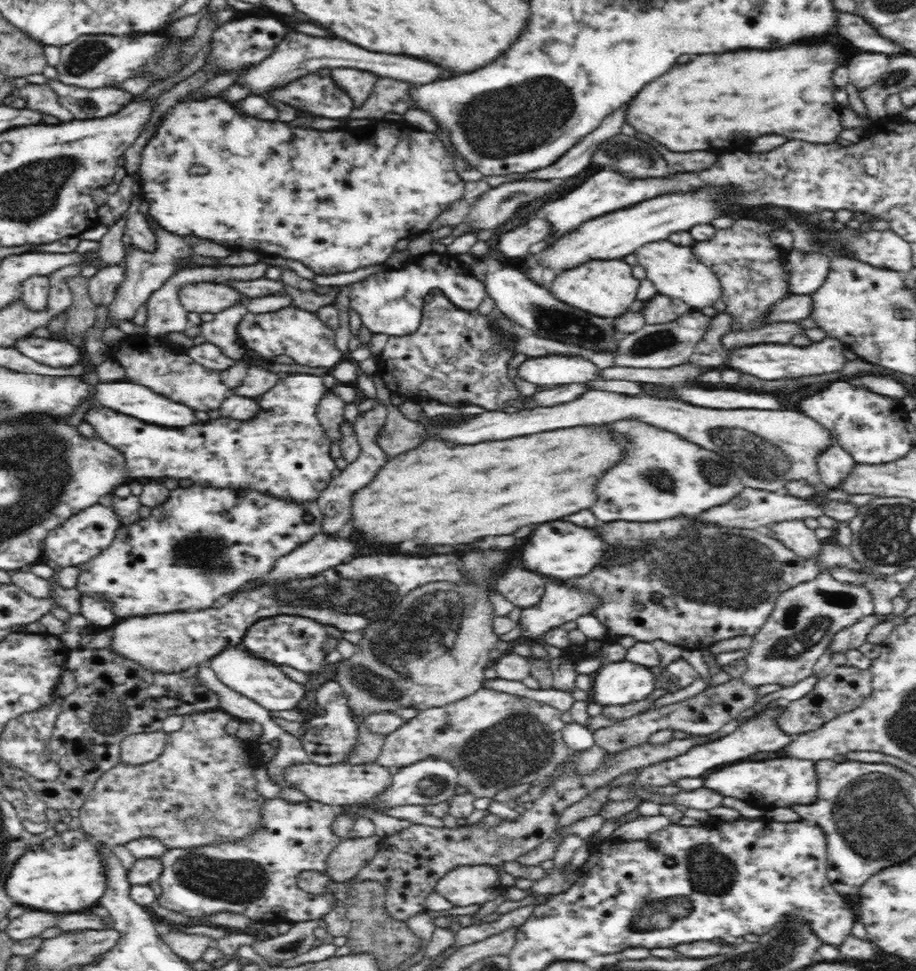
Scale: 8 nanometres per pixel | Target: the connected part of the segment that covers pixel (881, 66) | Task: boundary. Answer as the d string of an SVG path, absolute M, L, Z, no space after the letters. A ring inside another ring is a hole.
M858 52L852 60L845 61L849 71L849 82L862 90L886 78L890 57L883 53Z

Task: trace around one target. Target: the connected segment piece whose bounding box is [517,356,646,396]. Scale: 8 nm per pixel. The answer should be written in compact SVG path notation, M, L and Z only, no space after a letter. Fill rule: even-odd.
M542 356L538 358L531 358L524 361L518 368L518 376L527 382L535 384L538 388L550 388L554 385L568 384L573 382L586 382L590 385L590 389L608 390L618 393L630 394L630 396L638 396L646 392L646 385L636 381L617 381L608 380L604 382L599 379L597 372L599 369L592 364L590 358L566 358L566 356Z

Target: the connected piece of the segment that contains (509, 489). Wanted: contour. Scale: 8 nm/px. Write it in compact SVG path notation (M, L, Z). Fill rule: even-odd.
M604 424L604 426L576 426L576 428L560 428L554 432L538 432L532 436L516 436L512 440L494 440L494 442L484 442L484 444L476 444L476 446L468 446L468 448L460 448L454 444L422 444L420 448L400 454L396 458L392 458L376 476L376 480L360 490L354 496L354 528L362 532L364 540L368 542L404 542L404 540L420 540L422 544L446 544L446 546L454 546L454 544L470 544L476 542L478 538L484 536L504 536L504 534L512 534L514 530L520 530L528 524L542 524L542 522L552 522L552 520L560 520L564 516L572 516L580 510L588 510L598 502L598 494L596 494L596 486L602 480L602 476L618 466L620 462L624 462L628 458L628 446L622 444L622 440Z

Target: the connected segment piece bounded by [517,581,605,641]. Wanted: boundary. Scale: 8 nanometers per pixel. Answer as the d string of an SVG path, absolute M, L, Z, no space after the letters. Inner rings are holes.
M552 581L536 606L521 610L517 624L524 627L524 636L522 637L542 641L542 636L547 630L560 627L572 620L576 621L576 618L580 618L580 616L595 614L604 601L604 597L600 593L595 593L592 589L585 589L584 586L576 585L573 581L569 583Z

